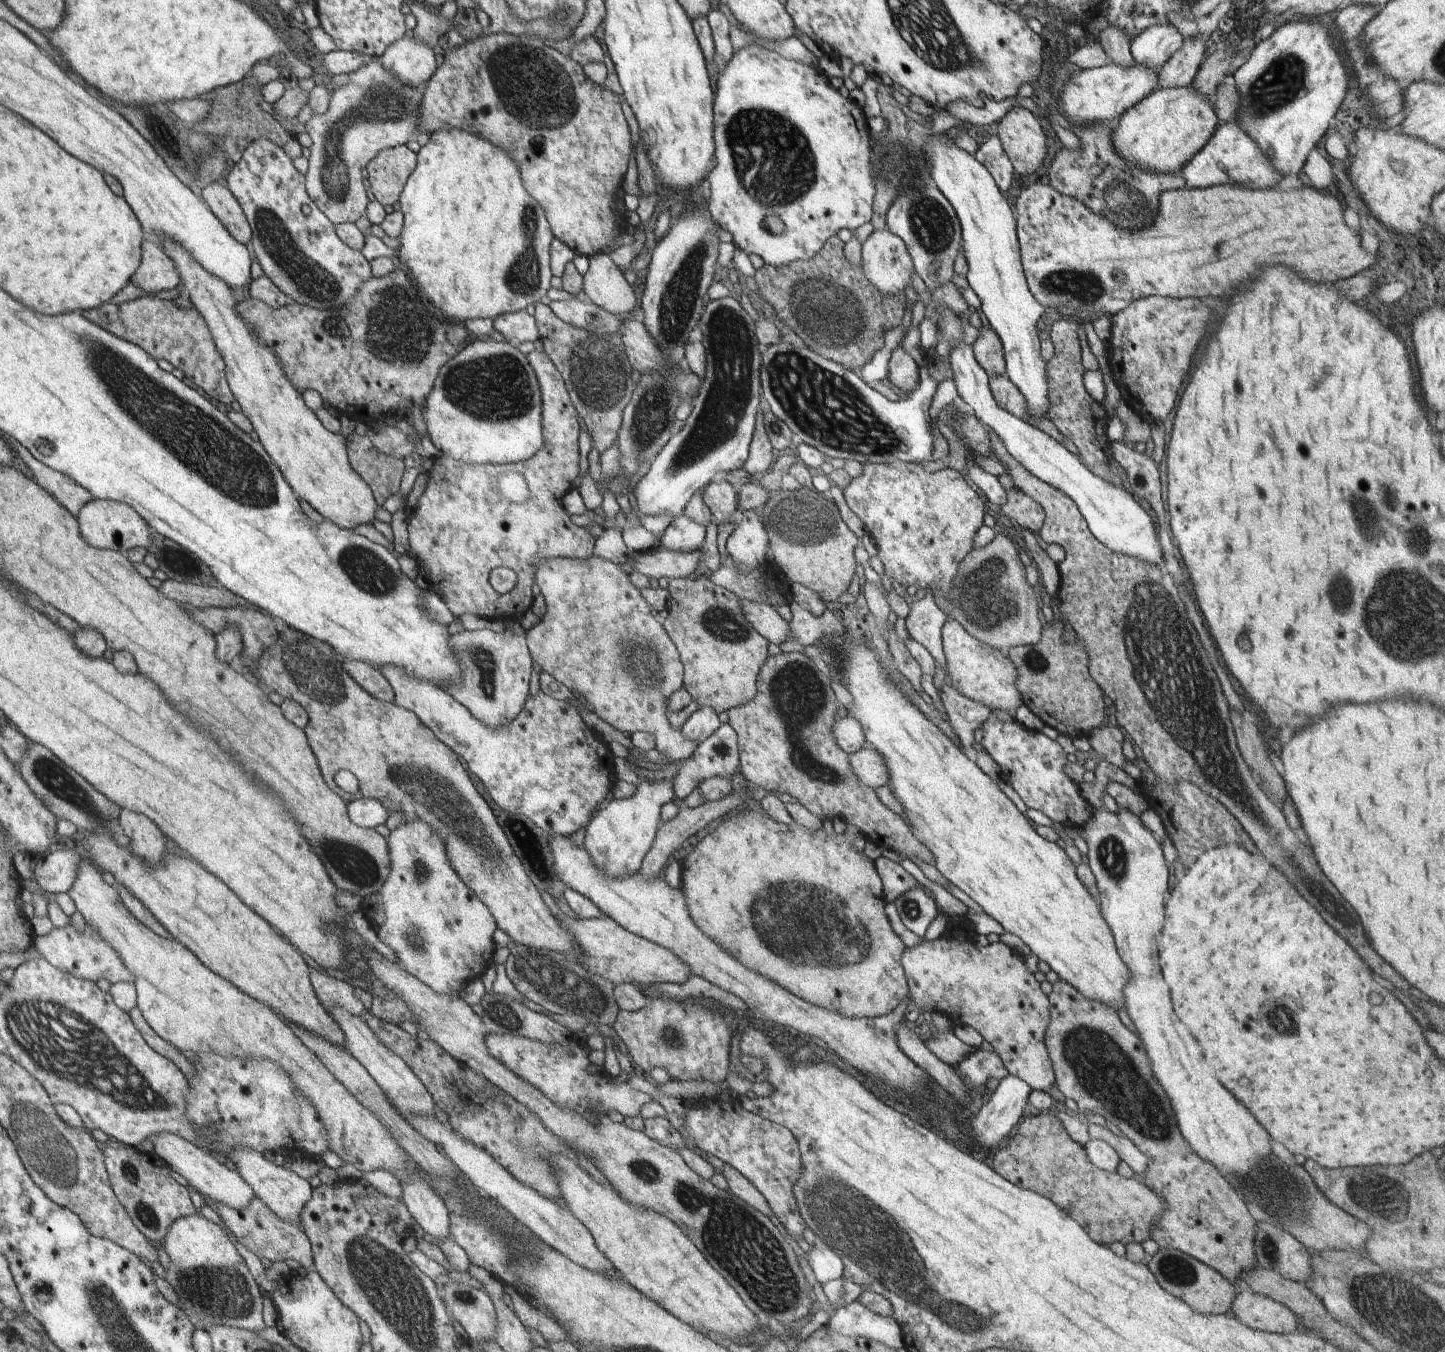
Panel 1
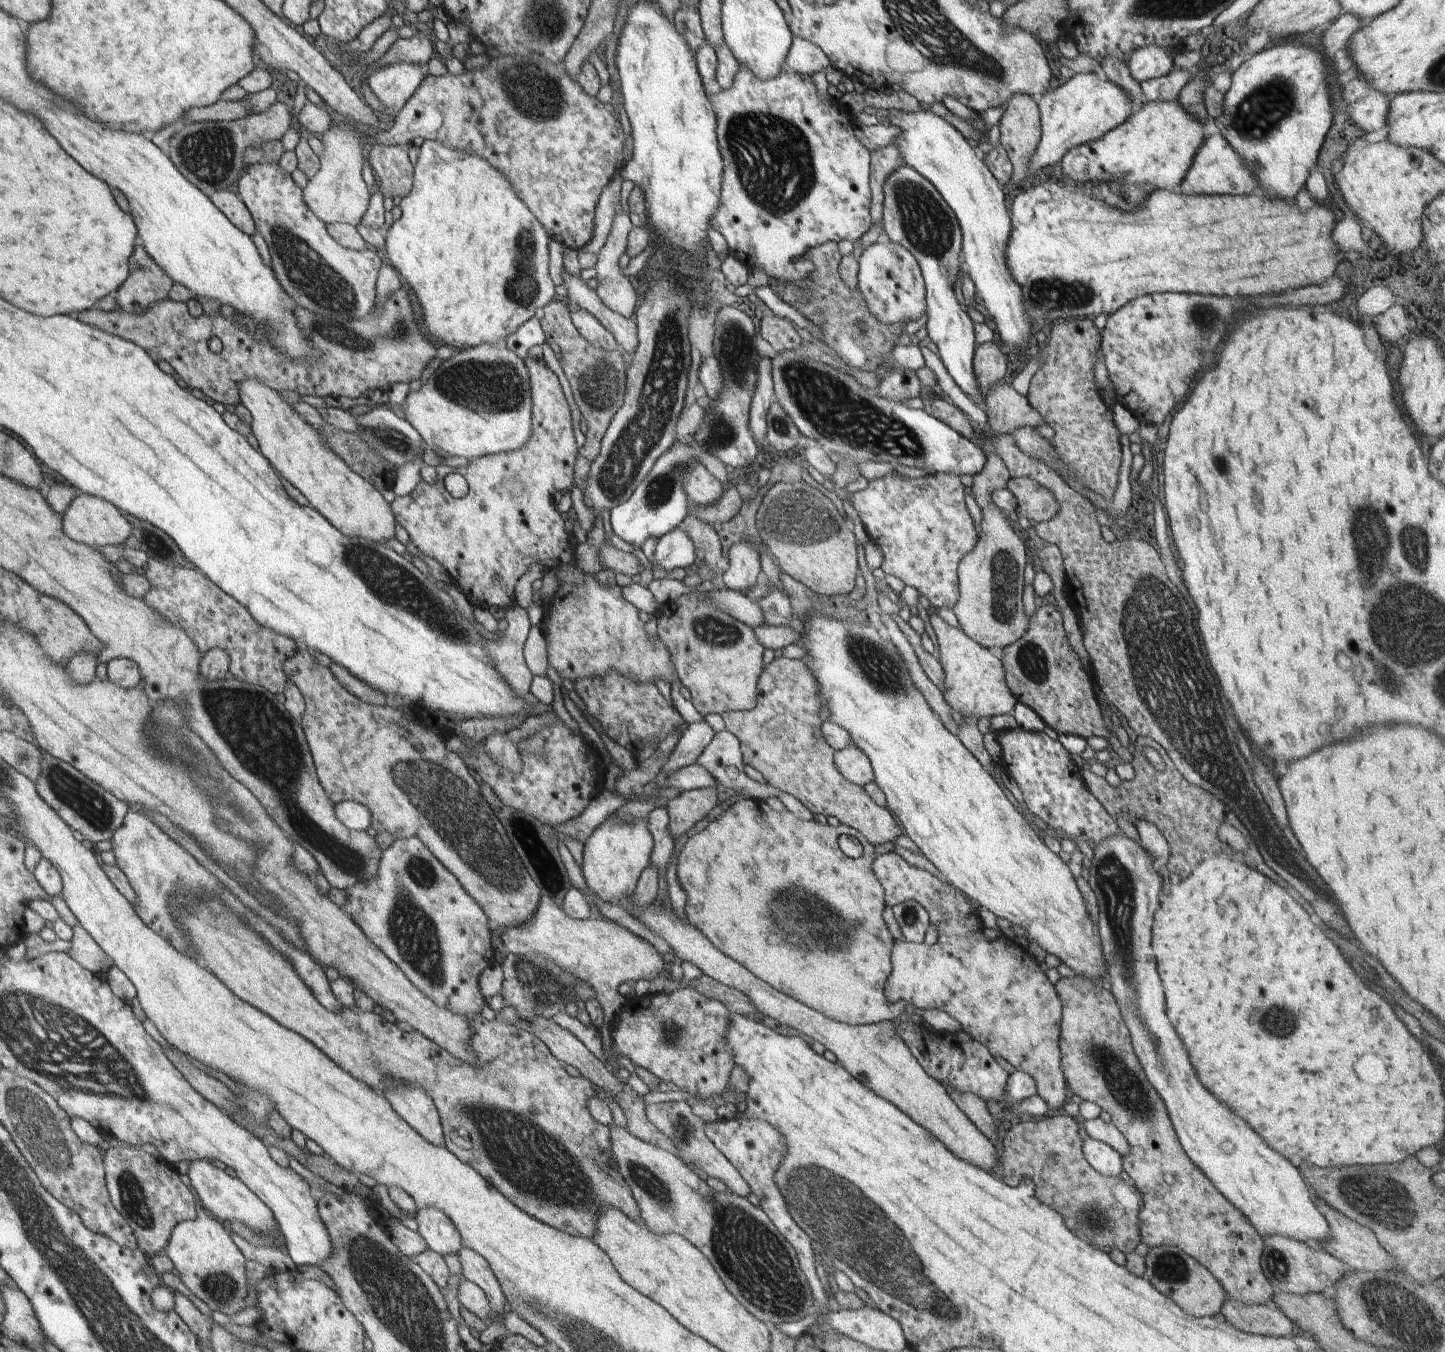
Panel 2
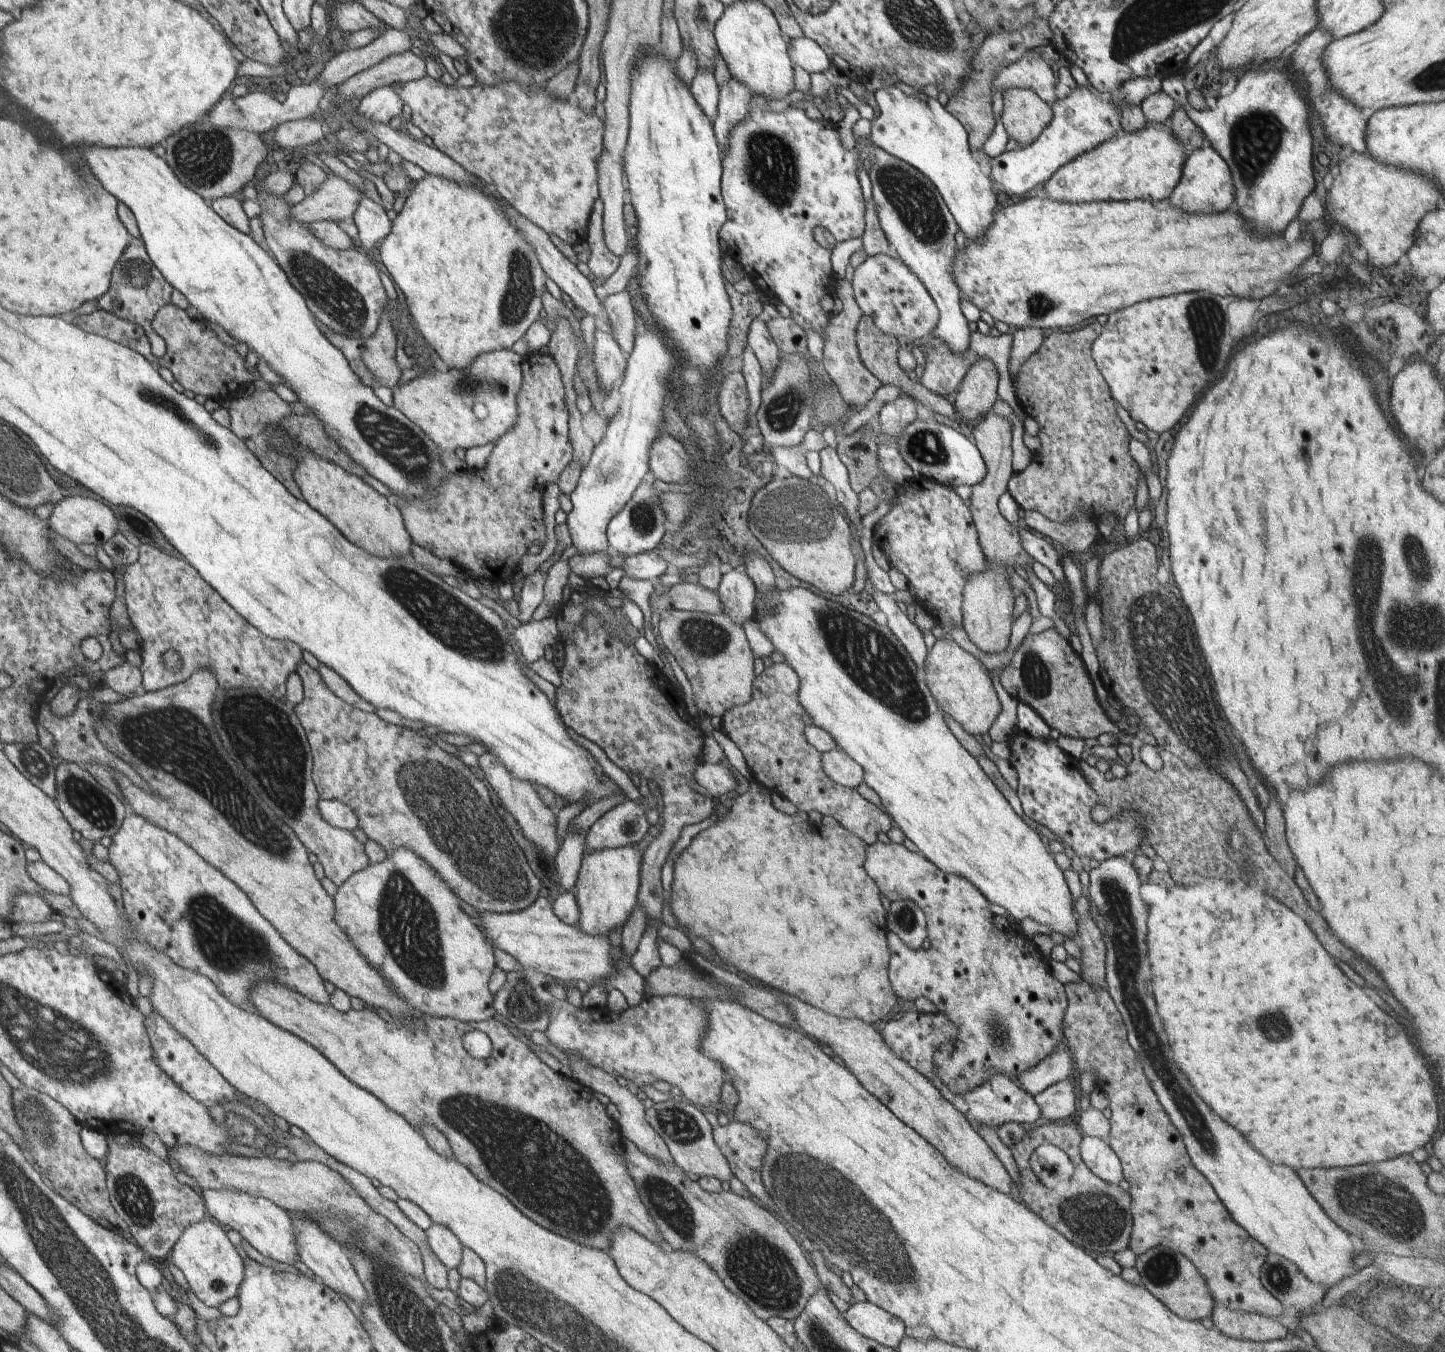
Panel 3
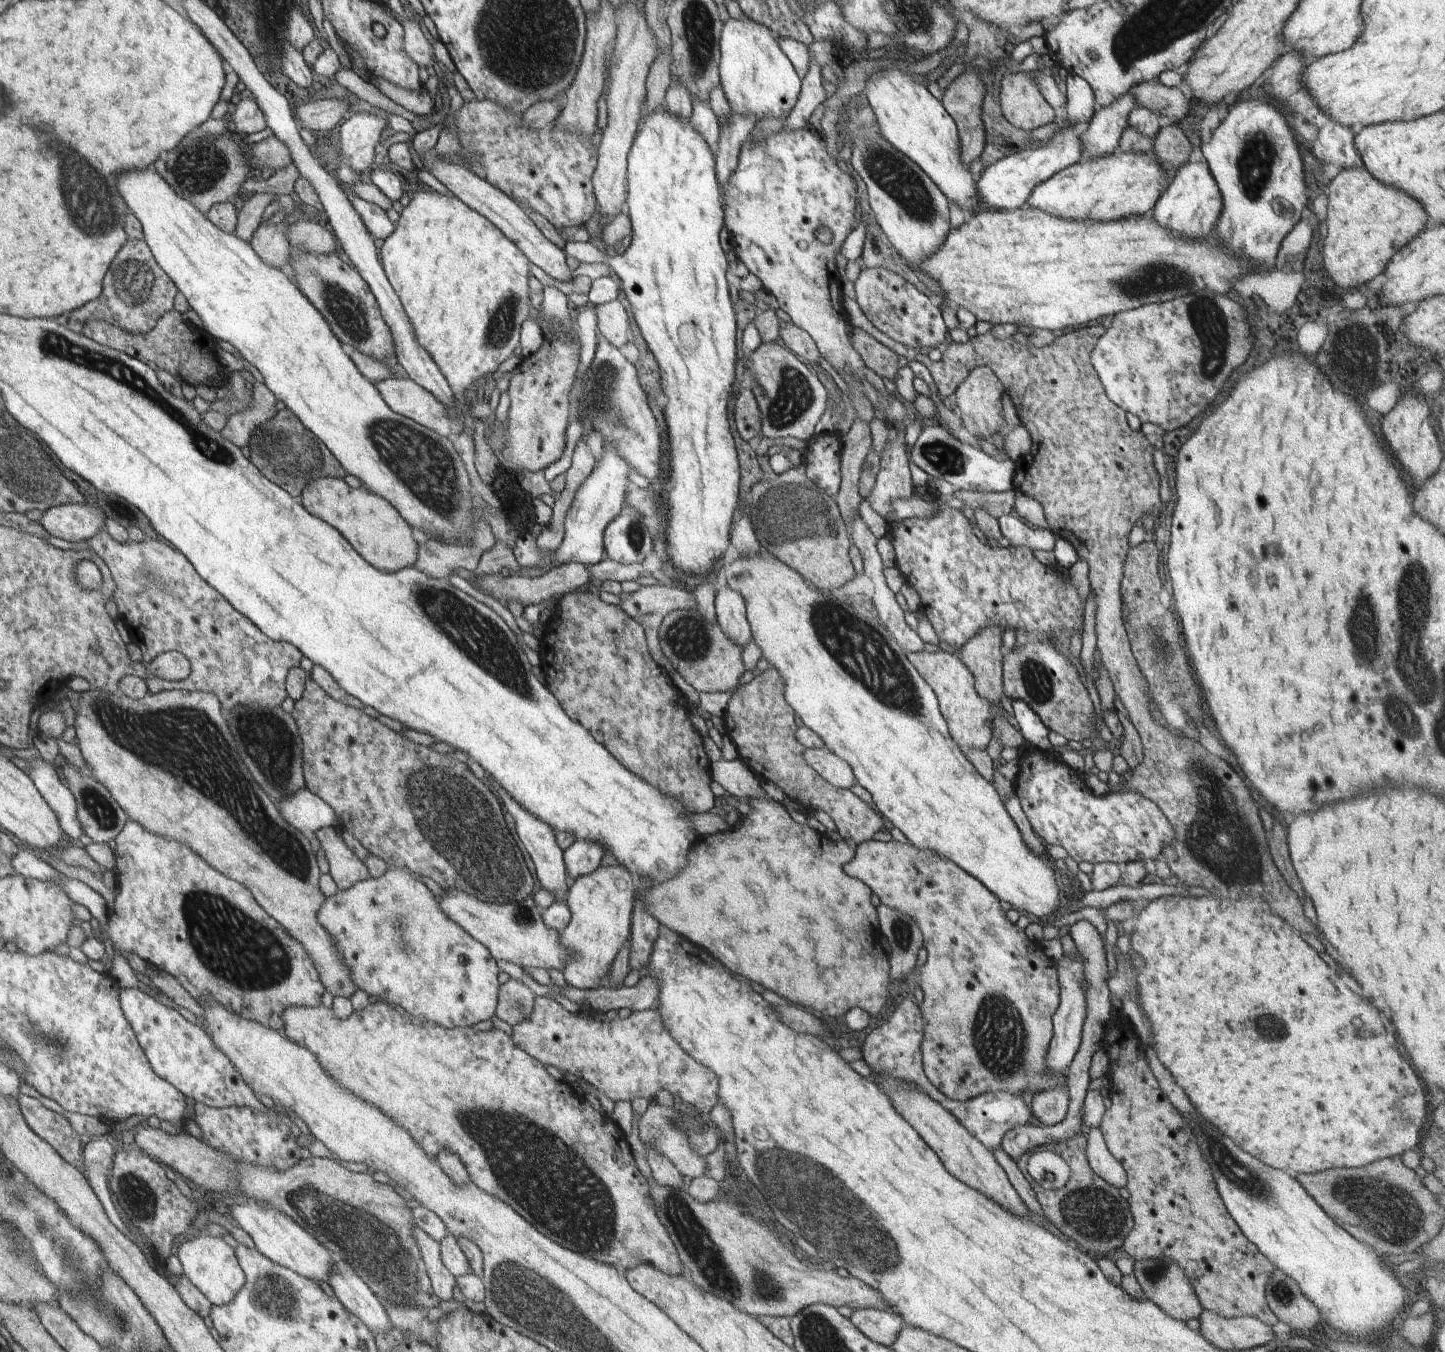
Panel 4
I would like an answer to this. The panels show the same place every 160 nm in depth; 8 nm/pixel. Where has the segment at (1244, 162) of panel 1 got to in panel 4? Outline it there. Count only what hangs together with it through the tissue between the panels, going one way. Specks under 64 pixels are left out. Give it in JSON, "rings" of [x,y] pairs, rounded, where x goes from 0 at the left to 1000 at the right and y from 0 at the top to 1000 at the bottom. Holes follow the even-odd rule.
{"rings":[[[821,120],[815,125],[797,158],[801,163],[801,166],[807,167],[814,175],[819,175],[819,178],[828,178],[840,174],[839,170],[844,161],[846,152],[847,149],[844,139],[837,127],[836,120]]]}

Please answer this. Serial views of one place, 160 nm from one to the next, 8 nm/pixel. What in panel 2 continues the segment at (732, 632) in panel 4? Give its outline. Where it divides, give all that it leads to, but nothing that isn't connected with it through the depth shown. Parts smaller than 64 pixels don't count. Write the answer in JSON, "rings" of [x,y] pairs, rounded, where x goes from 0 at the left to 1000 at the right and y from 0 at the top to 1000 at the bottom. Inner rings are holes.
{"rings":[[[509,402],[504,407],[504,422],[498,427],[501,433],[516,439],[522,433],[526,425],[525,408],[518,402]]]}

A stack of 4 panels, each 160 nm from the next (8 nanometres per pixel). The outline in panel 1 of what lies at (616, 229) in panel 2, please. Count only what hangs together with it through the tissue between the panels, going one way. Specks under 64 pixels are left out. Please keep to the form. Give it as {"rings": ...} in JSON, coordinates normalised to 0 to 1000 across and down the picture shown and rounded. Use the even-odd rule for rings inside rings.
{"rings":[[[414,186],[408,190],[408,199],[403,203],[403,214],[406,222],[426,233],[435,232],[440,226],[437,212],[419,187]]]}

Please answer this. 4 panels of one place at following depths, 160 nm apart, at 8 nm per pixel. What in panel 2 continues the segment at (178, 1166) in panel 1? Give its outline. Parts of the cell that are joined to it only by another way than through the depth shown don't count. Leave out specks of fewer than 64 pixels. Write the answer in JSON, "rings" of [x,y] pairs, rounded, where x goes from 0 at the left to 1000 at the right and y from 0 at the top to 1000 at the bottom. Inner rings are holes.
{"rings":[[[138,857],[133,859],[131,865],[130,866],[130,871],[131,876],[136,883],[136,886],[140,888],[140,892],[145,895],[145,898],[151,902],[156,902],[156,905],[165,903],[167,905],[172,906],[176,912],[180,913],[185,913],[189,911],[192,911],[192,903],[190,897],[176,882],[169,876],[165,871],[162,871],[158,869],[155,865],[145,861],[143,857]]]}

